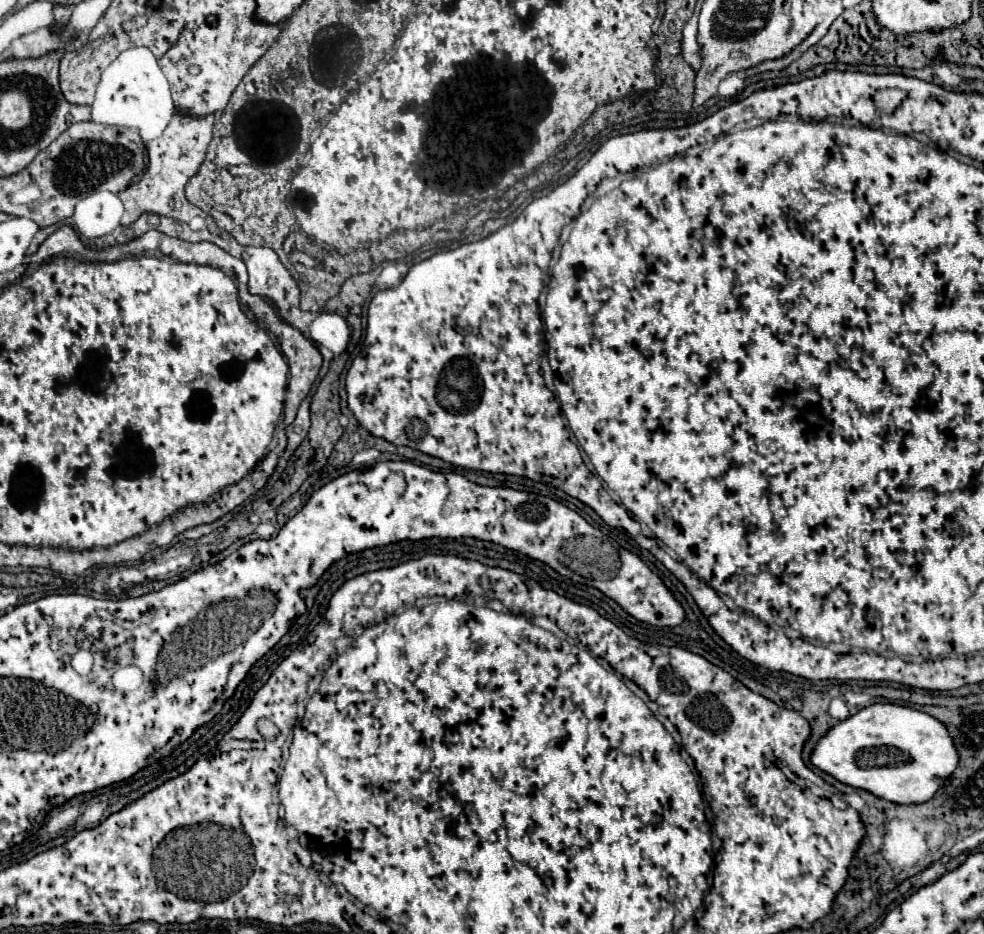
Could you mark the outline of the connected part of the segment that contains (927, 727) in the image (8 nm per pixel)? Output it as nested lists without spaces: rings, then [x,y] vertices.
[[[874,703],[834,725],[828,731],[828,735],[818,741],[810,761],[814,767],[822,769],[824,773],[832,775],[834,779],[850,787],[866,789],[876,797],[882,797],[898,805],[910,805],[910,803],[926,803],[936,795],[936,791],[958,767],[958,751],[946,725],[934,719],[932,715],[896,703]]]

